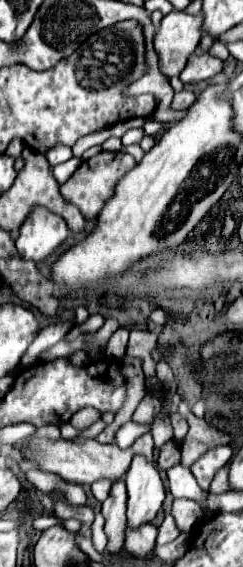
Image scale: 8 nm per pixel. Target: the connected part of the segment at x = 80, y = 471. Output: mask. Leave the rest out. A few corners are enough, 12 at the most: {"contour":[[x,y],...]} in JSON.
{"contour":[[91,438],[31,440],[41,470],[63,480],[117,482],[133,456],[153,460],[153,438],[129,448]]}

